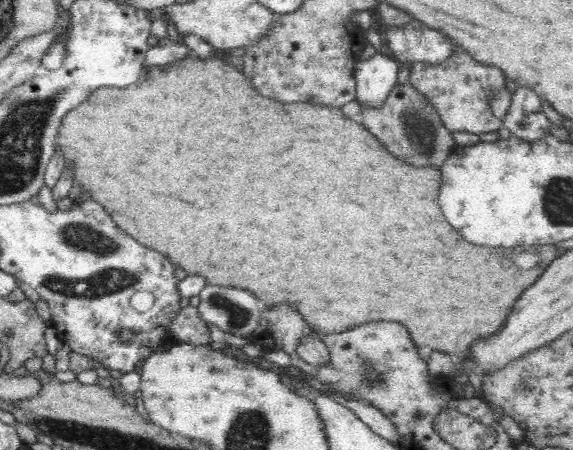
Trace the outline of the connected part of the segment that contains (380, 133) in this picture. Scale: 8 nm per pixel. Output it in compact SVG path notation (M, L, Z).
M407 82L404 86L396 84L389 93L381 109L363 109L365 128L375 136L385 149L397 159L413 167L436 167L440 169L451 155L454 142L451 131L443 126L432 105Z

